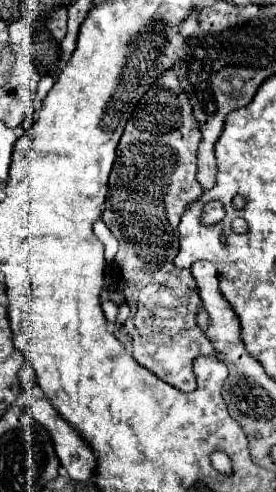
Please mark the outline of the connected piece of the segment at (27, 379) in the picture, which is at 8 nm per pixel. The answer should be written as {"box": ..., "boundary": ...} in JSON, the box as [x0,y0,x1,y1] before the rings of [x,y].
{"box":[20,362,36,390],"boundary":[[[24,362],[22,370],[20,370],[20,382],[22,382],[22,388],[24,390],[26,388],[32,388],[34,382],[36,382],[36,374],[34,374],[34,370],[32,370],[32,366],[28,362]]]}

